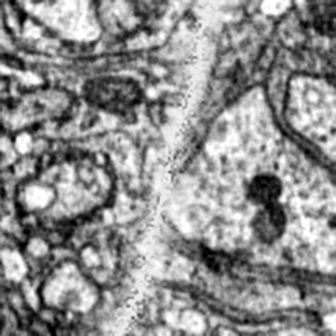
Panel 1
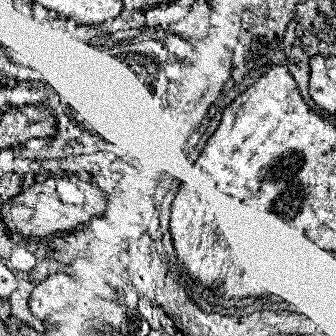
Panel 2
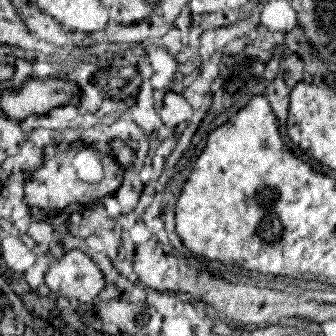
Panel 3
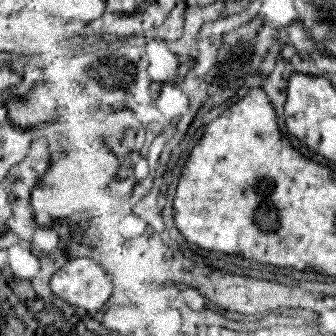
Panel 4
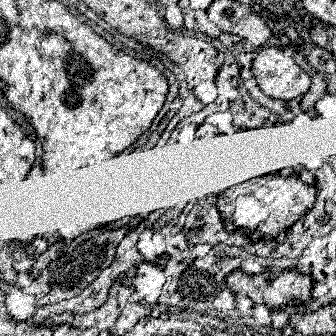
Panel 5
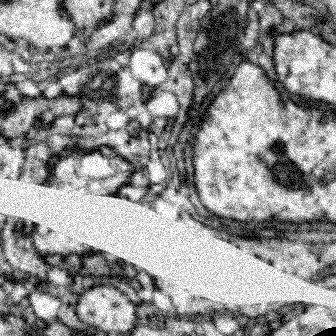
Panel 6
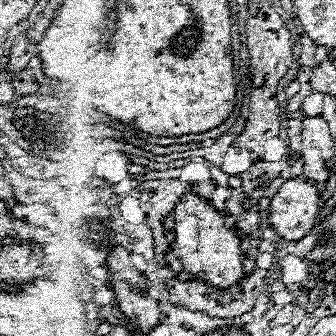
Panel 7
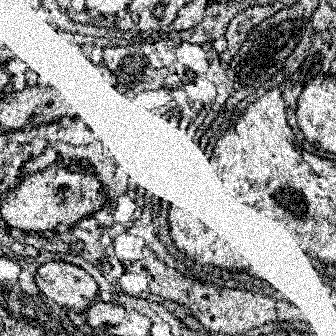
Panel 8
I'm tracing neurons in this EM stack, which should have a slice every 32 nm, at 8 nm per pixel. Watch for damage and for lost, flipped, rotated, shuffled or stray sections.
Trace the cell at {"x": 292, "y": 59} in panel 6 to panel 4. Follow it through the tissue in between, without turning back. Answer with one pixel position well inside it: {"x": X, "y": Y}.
{"x": 315, "y": 111}

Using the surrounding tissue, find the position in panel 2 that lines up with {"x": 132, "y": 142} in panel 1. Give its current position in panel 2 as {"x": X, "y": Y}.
{"x": 116, "y": 161}

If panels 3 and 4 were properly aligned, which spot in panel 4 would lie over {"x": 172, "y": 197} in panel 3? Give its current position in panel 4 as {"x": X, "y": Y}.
{"x": 167, "y": 188}

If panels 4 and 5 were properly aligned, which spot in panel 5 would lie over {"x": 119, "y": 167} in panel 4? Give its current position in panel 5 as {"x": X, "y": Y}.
{"x": 217, "y": 196}

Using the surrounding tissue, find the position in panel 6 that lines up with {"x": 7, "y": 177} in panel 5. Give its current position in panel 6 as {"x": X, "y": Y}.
{"x": 289, "y": 47}

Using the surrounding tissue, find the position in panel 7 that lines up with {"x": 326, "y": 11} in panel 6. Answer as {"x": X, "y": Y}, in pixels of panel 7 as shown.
{"x": 18, "y": 31}

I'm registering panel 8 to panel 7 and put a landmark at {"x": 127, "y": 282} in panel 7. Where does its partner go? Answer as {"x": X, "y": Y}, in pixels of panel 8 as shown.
{"x": 46, "y": 105}

